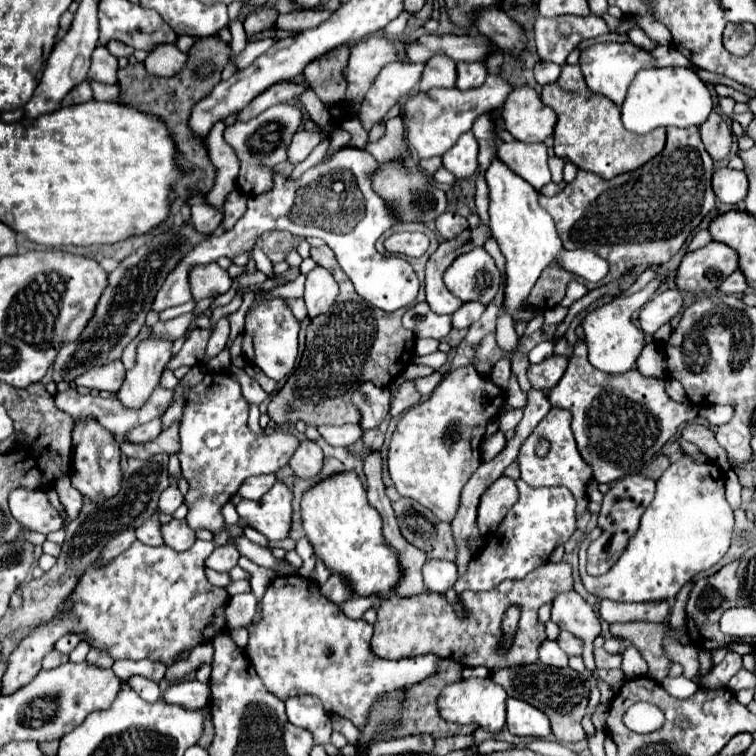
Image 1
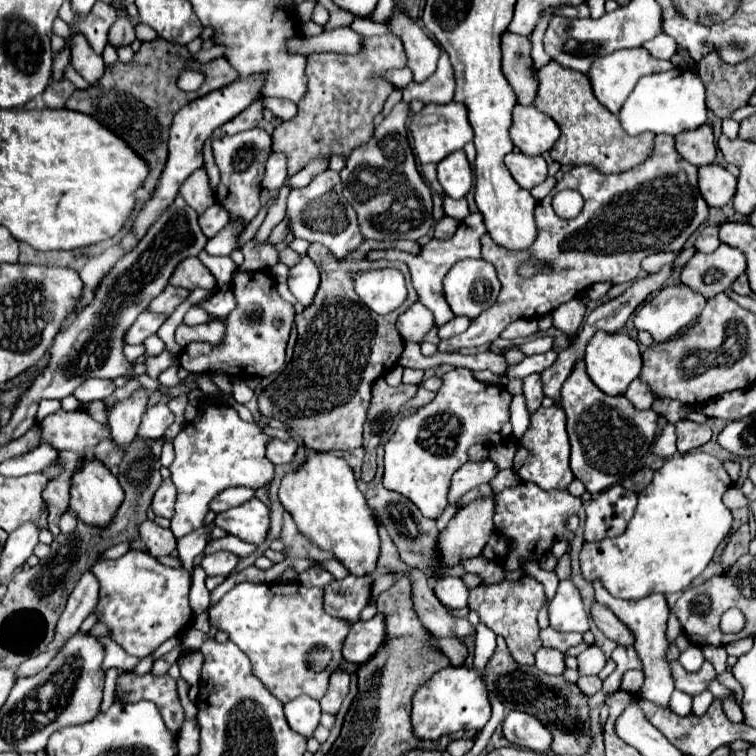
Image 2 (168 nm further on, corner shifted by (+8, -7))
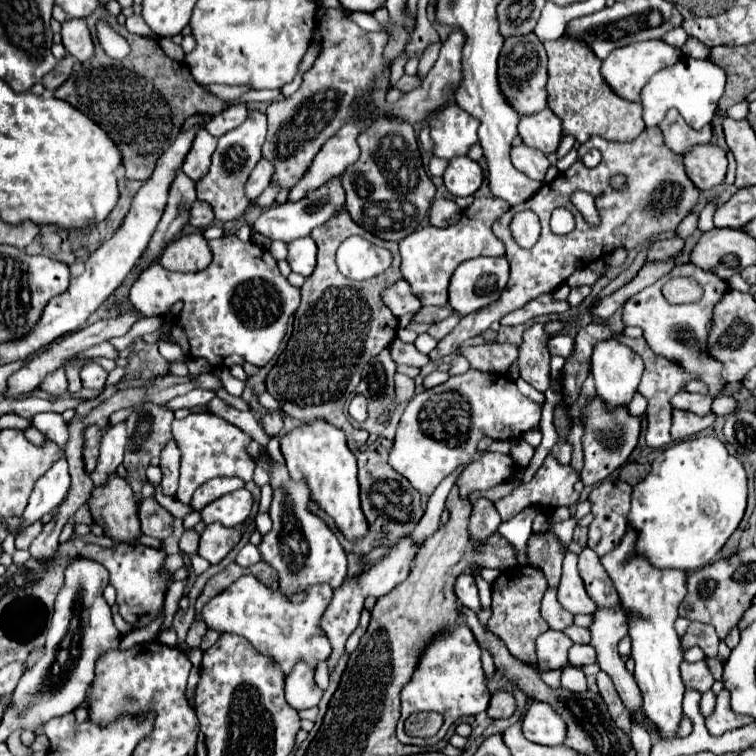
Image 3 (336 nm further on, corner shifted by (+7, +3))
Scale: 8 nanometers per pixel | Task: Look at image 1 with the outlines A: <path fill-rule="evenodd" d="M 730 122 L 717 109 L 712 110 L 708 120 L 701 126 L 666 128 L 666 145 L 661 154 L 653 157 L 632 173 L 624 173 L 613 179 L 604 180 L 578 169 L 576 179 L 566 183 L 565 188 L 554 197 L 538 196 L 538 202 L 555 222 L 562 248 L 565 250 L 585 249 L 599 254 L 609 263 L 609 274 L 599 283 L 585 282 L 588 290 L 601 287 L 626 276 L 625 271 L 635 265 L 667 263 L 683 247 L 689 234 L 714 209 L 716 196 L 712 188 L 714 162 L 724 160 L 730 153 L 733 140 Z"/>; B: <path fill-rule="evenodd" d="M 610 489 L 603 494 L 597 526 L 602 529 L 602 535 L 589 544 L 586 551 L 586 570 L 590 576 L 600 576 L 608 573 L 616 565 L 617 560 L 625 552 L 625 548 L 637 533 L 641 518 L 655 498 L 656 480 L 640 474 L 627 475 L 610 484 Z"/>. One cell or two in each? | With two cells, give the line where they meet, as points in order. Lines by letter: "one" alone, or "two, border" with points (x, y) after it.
A: two, border (699, 126), (700, 138), (713, 162)
B: one

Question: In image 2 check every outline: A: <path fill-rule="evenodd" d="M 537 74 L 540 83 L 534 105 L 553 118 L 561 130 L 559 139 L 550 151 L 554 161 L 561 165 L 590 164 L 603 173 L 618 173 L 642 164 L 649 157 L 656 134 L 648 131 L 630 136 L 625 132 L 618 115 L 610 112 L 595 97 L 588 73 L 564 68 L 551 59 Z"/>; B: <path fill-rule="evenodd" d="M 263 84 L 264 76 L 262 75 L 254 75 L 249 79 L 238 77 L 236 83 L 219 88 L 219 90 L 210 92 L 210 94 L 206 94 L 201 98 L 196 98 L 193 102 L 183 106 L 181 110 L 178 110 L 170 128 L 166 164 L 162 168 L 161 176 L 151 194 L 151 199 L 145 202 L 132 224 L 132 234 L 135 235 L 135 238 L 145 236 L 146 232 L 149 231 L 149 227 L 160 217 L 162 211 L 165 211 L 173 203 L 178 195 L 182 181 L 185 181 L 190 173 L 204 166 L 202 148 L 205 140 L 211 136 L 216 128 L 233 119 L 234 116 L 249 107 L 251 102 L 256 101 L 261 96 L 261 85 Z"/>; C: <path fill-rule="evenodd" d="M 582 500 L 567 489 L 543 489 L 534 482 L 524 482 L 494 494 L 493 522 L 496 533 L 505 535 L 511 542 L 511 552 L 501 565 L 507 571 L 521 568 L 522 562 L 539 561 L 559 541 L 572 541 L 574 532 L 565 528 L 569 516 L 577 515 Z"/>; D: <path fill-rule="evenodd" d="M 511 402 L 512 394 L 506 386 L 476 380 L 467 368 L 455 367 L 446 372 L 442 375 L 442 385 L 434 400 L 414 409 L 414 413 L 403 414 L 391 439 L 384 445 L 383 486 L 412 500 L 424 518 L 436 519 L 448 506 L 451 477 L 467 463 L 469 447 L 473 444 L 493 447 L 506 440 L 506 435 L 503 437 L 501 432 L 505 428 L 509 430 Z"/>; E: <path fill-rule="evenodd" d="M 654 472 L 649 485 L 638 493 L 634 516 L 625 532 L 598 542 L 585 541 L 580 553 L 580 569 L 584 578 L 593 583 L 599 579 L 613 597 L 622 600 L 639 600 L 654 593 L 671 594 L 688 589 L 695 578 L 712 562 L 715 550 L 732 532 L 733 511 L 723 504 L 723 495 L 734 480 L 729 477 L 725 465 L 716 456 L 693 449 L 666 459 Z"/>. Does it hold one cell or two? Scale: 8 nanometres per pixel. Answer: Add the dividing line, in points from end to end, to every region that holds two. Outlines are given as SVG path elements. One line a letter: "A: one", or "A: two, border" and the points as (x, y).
A: one
B: one
C: one
D: one
E: one

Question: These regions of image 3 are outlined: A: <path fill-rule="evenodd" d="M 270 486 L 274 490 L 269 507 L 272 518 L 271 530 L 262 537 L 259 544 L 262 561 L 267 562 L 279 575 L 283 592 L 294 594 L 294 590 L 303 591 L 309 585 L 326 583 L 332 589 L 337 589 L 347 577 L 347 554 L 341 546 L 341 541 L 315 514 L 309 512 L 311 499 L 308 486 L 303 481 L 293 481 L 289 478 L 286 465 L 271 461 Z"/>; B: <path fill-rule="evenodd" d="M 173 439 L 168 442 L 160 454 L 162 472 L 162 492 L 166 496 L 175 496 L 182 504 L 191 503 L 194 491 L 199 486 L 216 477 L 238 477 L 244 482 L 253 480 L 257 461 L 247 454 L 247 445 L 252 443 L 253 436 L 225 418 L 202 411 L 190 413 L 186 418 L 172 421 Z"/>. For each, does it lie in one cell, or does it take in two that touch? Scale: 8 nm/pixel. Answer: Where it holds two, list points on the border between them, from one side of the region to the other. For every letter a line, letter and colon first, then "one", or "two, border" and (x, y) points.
A: one
B: two, border (173, 438), (180, 453), (178, 486), (175, 495)

